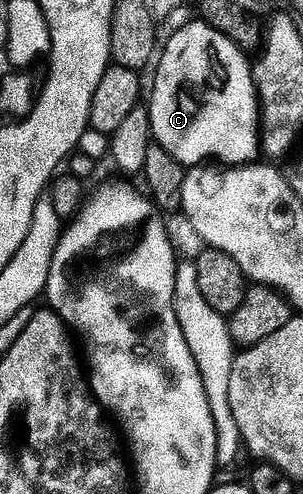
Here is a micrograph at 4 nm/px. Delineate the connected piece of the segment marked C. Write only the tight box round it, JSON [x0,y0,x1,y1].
[148,20,260,168]

